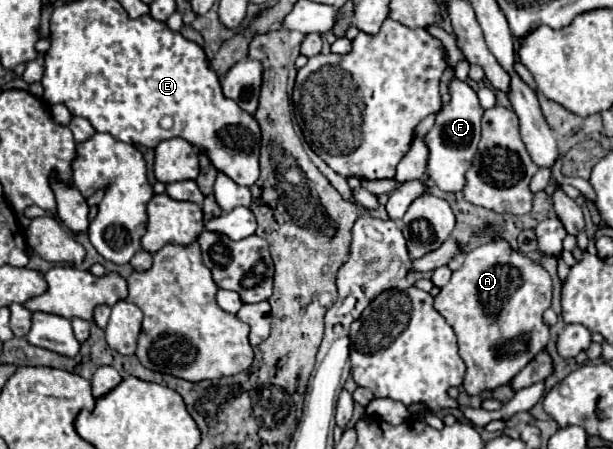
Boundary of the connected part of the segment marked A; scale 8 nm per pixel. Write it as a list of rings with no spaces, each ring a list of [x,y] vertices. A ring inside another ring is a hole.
[[[493,239],[493,241],[481,245],[481,247],[469,251],[469,253],[465,255],[463,267],[461,267],[459,271],[455,271],[453,277],[451,277],[451,281],[439,291],[439,295],[437,295],[435,301],[433,301],[433,307],[445,317],[445,321],[453,327],[453,331],[455,331],[455,335],[457,335],[457,339],[459,339],[459,355],[461,355],[461,359],[463,359],[465,365],[467,365],[463,387],[465,387],[465,391],[467,391],[469,395],[477,395],[477,393],[481,393],[481,391],[493,391],[493,389],[497,389],[497,387],[507,385],[507,383],[547,345],[547,341],[549,341],[549,325],[543,321],[543,313],[551,307],[551,297],[553,297],[553,281],[551,281],[551,275],[543,269],[541,263],[537,263],[537,261],[529,259],[527,255],[523,255],[523,253],[519,253],[519,251],[515,251],[515,249],[511,249],[511,245],[509,245],[505,239]]]

